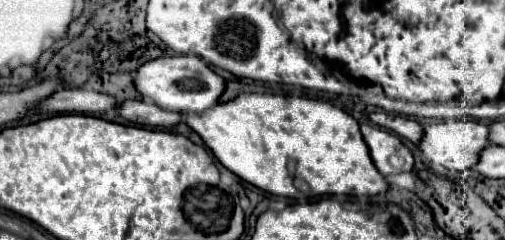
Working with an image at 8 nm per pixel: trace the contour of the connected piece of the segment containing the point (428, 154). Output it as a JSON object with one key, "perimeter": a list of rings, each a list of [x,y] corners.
{"perimeter":[[[453,120],[453,122],[433,122],[425,126],[425,136],[419,144],[423,156],[439,164],[451,172],[469,172],[475,162],[479,162],[479,154],[489,146],[489,126],[479,124],[475,120]]]}

